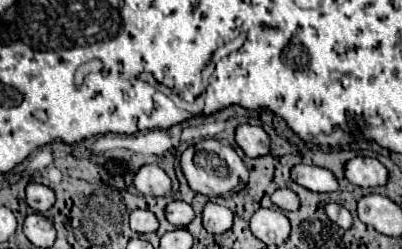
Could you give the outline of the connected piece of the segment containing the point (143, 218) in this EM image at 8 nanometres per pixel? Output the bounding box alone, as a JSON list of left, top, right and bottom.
[129,209,159,233]

